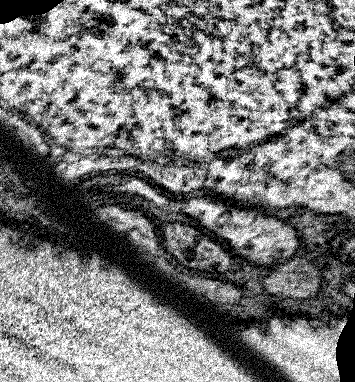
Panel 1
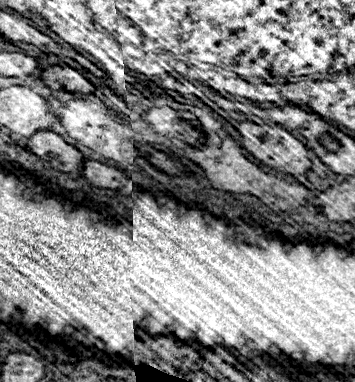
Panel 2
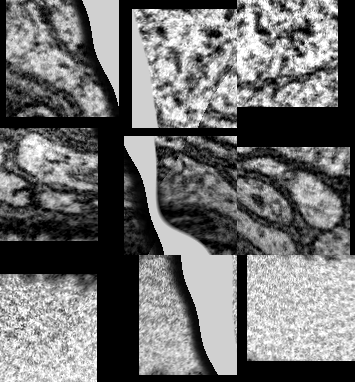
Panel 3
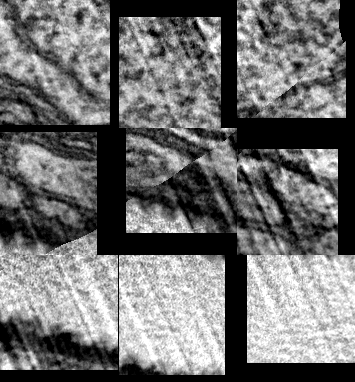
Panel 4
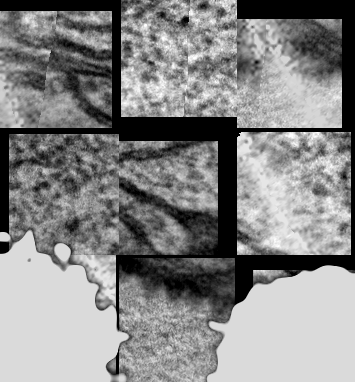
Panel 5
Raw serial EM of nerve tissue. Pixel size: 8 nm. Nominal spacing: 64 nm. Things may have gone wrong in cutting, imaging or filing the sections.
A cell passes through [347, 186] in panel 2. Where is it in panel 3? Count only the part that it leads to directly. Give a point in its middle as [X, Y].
[341, 247]

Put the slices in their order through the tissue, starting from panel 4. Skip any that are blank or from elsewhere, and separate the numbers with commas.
4, 1, 3, 5, 2

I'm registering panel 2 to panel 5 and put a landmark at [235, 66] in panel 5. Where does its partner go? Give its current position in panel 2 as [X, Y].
[273, 12]

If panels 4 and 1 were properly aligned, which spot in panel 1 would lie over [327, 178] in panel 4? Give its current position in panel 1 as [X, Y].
[287, 207]

